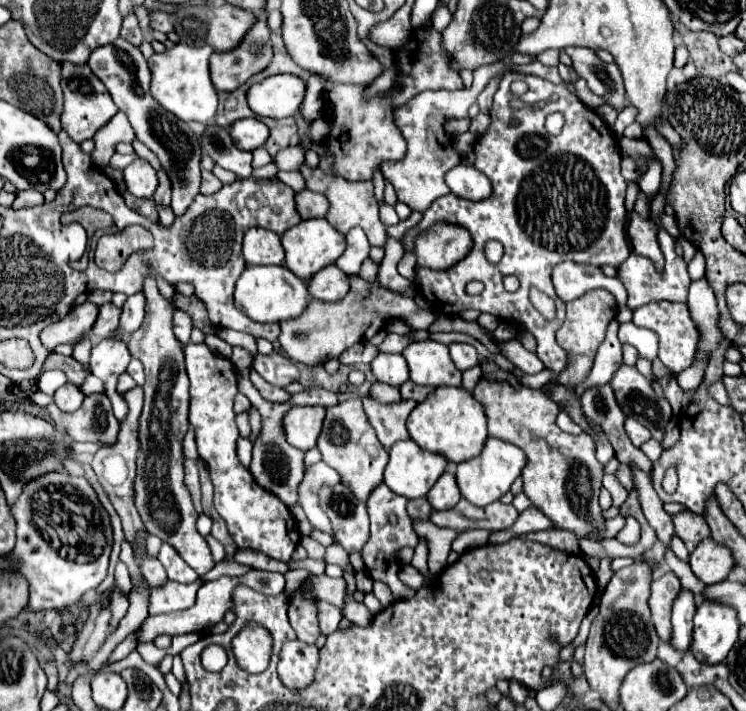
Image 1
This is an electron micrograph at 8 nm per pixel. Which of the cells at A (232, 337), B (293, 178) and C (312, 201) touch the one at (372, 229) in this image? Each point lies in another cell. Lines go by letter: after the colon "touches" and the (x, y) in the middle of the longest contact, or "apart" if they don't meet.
A: apart
B: touches (303, 177)
C: touches (322, 195)

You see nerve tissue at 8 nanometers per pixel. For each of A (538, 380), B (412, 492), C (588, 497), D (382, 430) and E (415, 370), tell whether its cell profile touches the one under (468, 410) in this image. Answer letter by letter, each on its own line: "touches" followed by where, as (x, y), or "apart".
A: apart
B: touches (430, 452)
C: touches (484, 411)
D: touches (407, 419)
E: touches (447, 386)

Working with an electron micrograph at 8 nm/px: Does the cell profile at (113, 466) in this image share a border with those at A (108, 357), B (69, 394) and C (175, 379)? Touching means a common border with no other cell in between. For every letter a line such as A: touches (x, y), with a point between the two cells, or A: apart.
A: touches (126, 406)
B: apart
C: touches (135, 461)

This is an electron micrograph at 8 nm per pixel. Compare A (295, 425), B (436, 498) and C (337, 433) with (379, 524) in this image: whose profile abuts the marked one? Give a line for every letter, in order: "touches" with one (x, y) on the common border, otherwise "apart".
A: apart
B: apart
C: touches (372, 490)

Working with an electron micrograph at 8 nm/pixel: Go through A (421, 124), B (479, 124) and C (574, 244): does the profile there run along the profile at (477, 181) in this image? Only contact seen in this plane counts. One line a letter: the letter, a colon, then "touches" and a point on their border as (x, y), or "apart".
A: touches (446, 174)
B: apart
C: touches (481, 199)

